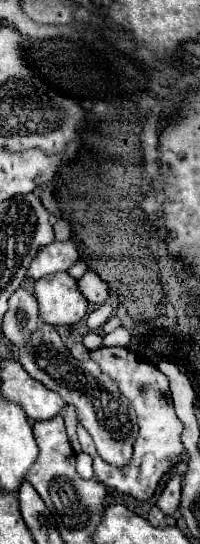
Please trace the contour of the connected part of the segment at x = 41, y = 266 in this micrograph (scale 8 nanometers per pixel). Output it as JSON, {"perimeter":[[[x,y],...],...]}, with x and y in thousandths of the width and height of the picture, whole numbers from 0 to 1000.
{"perimeter":[[[370,439],[270,443],[170,472],[140,494],[140,509],[160,517],[190,517],[280,498],[340,498],[390,476],[400,476],[400,465],[390,465],[390,447]]]}

